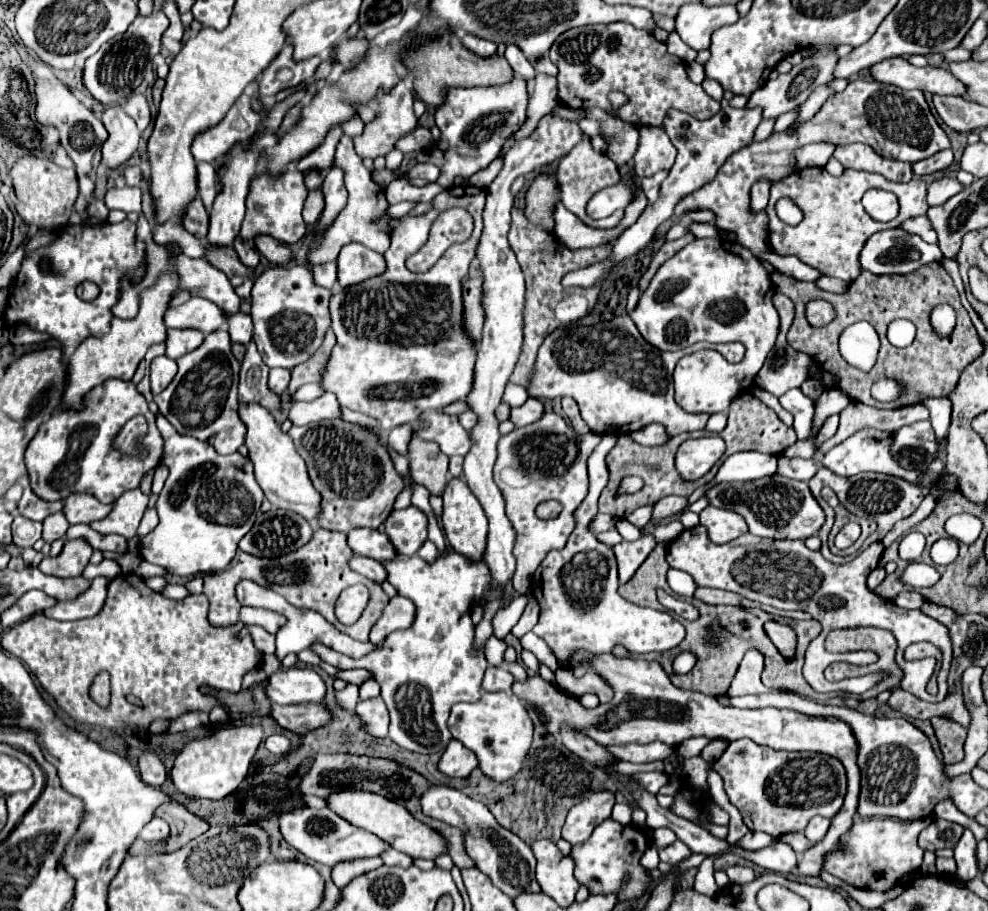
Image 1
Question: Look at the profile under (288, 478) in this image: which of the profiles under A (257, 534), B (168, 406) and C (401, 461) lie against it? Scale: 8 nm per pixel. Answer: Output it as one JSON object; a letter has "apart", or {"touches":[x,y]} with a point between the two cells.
{"A":{"touches":[295,512]},"B":{"touches":[242,423]},"C":"apart"}

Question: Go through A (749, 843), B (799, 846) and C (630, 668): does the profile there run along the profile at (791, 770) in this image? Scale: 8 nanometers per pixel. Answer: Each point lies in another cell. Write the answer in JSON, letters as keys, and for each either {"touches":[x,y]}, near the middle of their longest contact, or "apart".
{"A":{"touches":[764,833]},"B":{"touches":[791,832]},"C":{"touches":[785,750]}}

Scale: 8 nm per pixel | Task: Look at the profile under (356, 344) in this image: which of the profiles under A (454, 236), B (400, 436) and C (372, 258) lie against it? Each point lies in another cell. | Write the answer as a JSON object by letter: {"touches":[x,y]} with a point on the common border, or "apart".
{"A":{"touches":[448,246]},"B":{"touches":[401,425]},"C":{"touches":[368,278]}}

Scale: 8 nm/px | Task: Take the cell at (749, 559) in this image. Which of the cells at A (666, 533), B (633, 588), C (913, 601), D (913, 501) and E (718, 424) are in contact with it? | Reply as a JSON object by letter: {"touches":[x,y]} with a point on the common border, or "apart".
{"A":{"touches":[675,537]},"B":{"touches":[666,558]},"C":{"touches":[903,607]},"D":{"touches":[823,555]},"E":"apart"}

